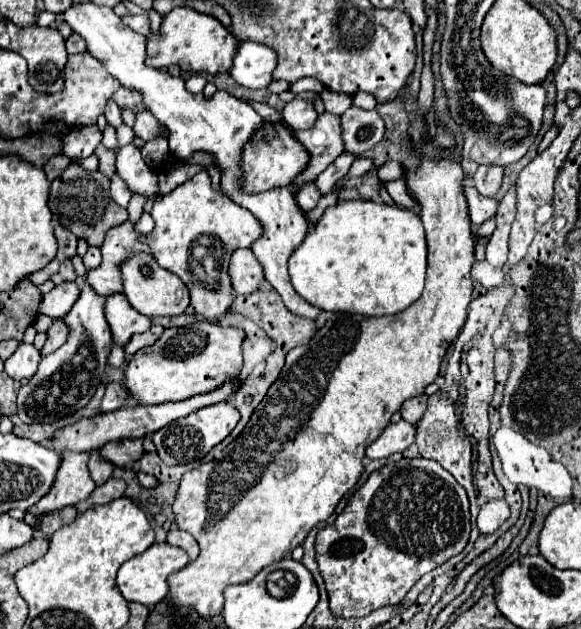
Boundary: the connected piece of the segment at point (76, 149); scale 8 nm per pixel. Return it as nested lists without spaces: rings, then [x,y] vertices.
[[[84,126],[84,128],[70,128],[66,134],[60,136],[62,152],[70,158],[86,158],[90,156],[102,140],[102,132],[98,126]]]

